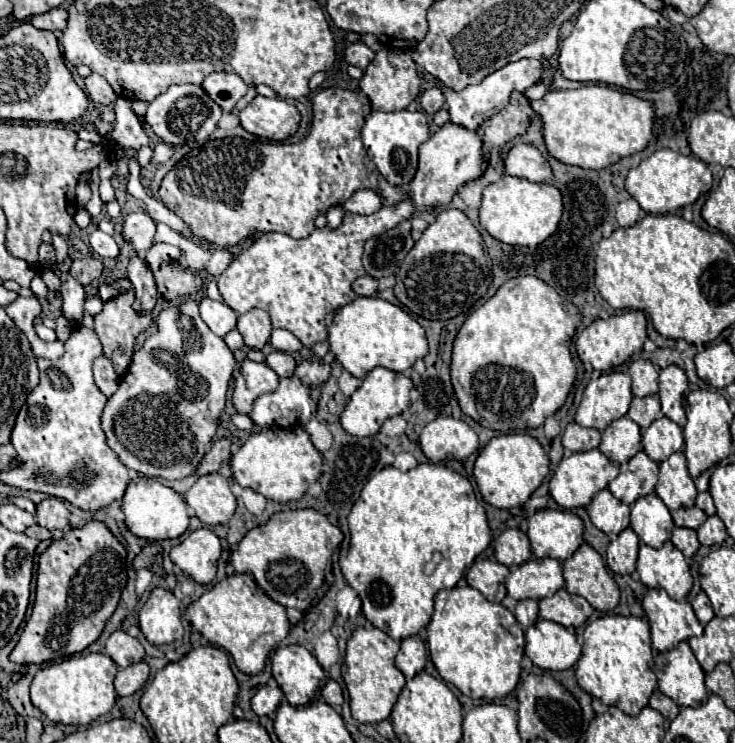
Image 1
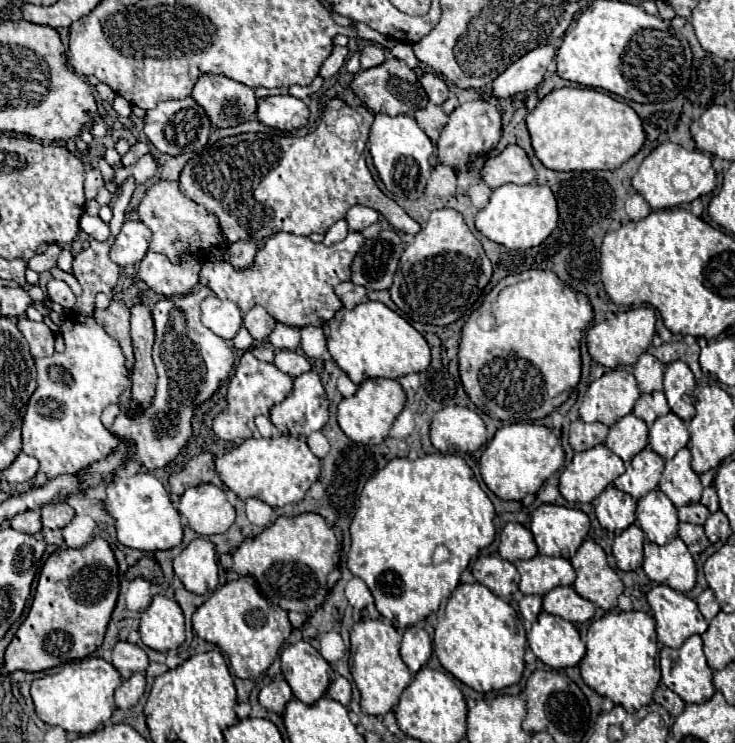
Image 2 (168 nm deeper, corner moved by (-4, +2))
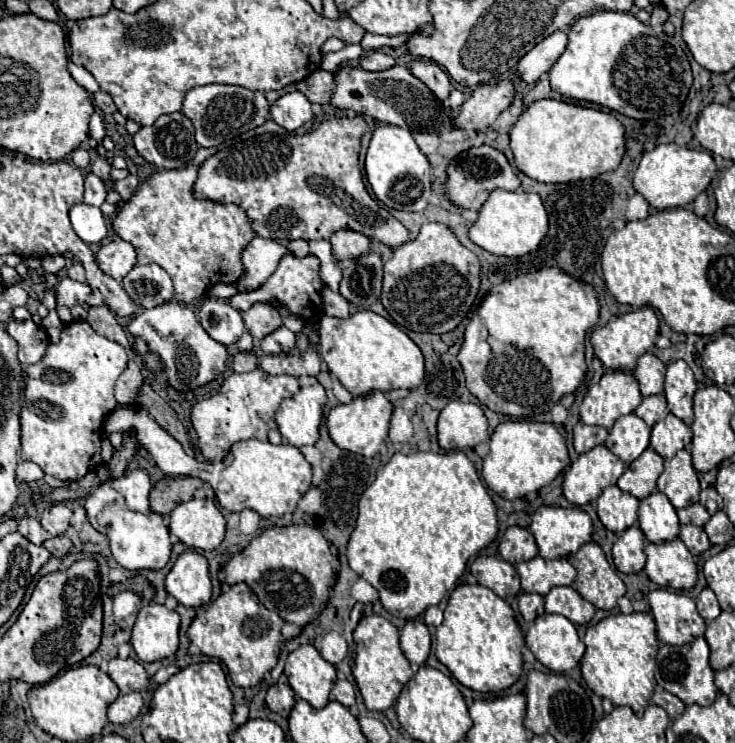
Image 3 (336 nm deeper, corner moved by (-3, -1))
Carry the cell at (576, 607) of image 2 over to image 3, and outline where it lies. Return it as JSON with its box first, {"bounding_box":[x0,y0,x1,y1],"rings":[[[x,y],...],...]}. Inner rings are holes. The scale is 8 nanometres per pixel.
{"bounding_box":[545,587,595,625],"rings":[[[553,587],[545,595],[545,611],[559,613],[567,617],[571,623],[585,625],[595,615],[595,605],[585,601],[573,587]]]}

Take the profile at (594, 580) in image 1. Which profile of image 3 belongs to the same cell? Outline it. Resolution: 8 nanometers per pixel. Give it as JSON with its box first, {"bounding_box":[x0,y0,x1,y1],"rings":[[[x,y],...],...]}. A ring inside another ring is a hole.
{"bounding_box":[569,543,625,609],"rings":[[[585,543],[573,557],[569,557],[569,563],[577,569],[575,589],[583,599],[593,603],[597,609],[617,607],[617,599],[625,595],[625,585],[611,569],[597,543]]]}

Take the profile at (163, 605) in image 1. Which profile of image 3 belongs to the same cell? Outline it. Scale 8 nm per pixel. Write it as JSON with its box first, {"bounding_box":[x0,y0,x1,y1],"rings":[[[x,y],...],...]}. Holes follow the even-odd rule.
{"bounding_box":[131,603,179,661],"rings":[[[159,603],[141,607],[133,625],[131,643],[141,661],[173,657],[179,647],[179,613]]]}

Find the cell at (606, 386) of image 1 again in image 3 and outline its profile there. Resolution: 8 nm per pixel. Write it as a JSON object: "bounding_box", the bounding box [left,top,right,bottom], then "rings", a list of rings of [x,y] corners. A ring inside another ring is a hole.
{"bounding_box":[579,371,643,429],"rings":[[[613,371],[605,373],[599,383],[587,391],[579,407],[579,415],[585,425],[611,429],[619,417],[633,413],[641,401],[643,395],[633,373]]]}

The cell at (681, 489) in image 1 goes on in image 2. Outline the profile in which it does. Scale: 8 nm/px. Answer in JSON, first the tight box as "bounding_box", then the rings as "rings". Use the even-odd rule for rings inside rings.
{"bounding_box":[660,448,702,508],"rings":[[[688,448],[678,450],[674,458],[666,460],[666,468],[660,478],[660,490],[672,500],[676,508],[700,502],[702,482],[690,468],[690,460],[692,456]]]}

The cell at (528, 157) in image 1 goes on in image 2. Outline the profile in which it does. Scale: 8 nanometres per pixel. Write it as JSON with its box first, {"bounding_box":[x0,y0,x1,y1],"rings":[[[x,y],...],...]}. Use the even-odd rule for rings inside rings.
{"bounding_box":[480,146,534,188],"rings":[[[506,146],[500,154],[486,158],[480,178],[488,188],[498,188],[502,184],[532,184],[534,168],[526,152],[520,146]]]}

